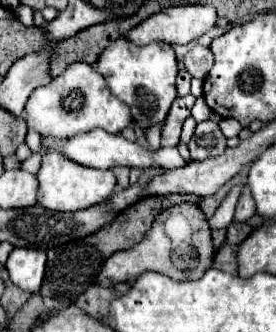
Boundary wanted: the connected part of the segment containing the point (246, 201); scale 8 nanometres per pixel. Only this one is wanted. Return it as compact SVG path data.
M244 188L240 200L238 200L238 206L236 206L236 212L234 212L234 222L248 222L256 212L256 204L254 204L254 198L250 196L250 190Z

